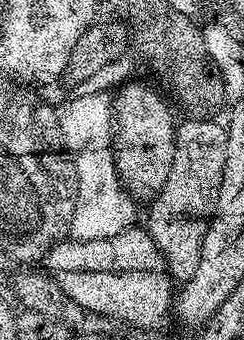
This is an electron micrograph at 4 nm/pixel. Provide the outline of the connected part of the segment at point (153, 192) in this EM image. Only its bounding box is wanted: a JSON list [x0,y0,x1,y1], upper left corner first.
[112,80,176,202]

